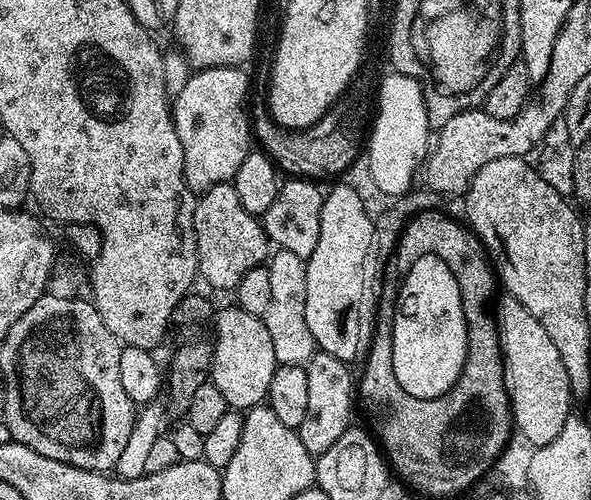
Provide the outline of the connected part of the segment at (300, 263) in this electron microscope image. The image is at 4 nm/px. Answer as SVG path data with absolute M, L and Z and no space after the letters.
M280 248L269 257L265 267L270 276L271 296L268 310L261 318L268 326L268 335L272 338L278 363L305 366L310 363L316 351L312 330L308 330L308 322L304 318L304 302L308 294L306 261Z

